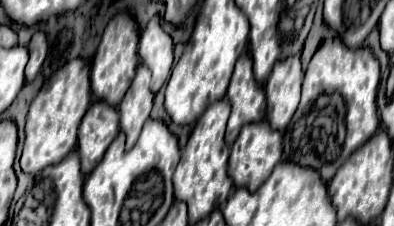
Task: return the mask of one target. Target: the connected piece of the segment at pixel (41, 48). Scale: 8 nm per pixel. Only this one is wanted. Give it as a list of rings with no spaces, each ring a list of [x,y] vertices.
[[[34,31],[30,43],[28,43],[28,51],[30,51],[30,61],[26,67],[26,79],[32,81],[36,77],[36,73],[40,71],[46,53],[48,53],[48,43],[46,43],[46,35],[42,31]]]

